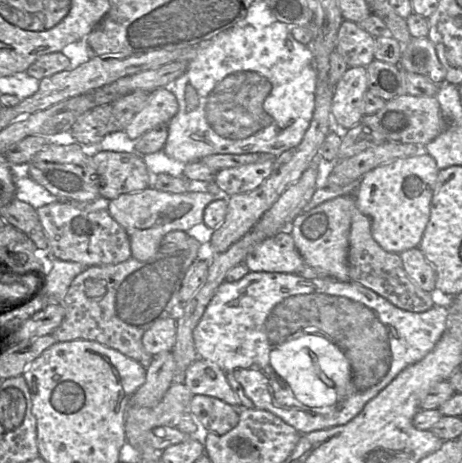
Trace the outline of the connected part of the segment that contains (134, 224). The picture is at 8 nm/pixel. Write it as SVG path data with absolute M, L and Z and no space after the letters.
M148 187L142 191L122 194L105 203L112 218L127 232L130 239L132 257L147 261L155 256L163 237L172 231L187 232L203 223L205 208L216 200L209 192L168 193Z

